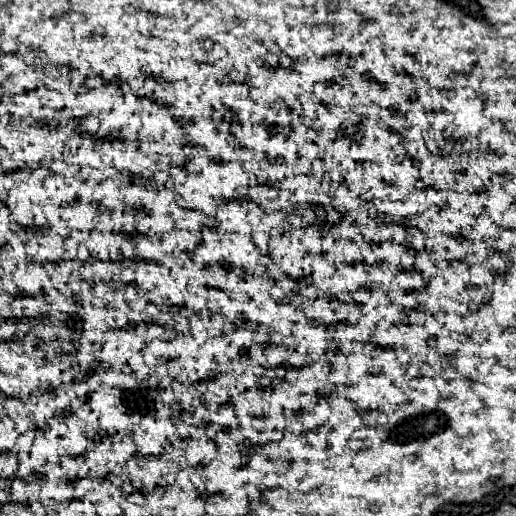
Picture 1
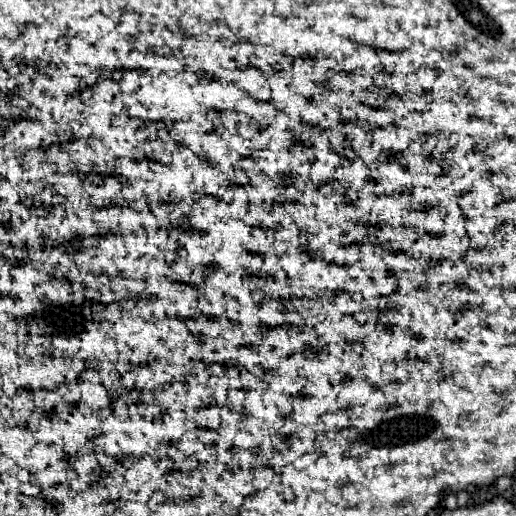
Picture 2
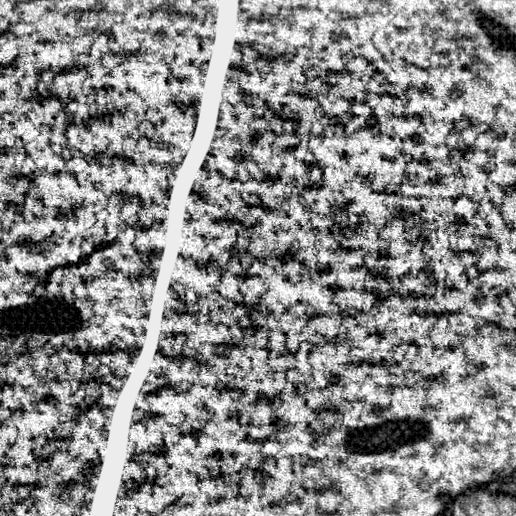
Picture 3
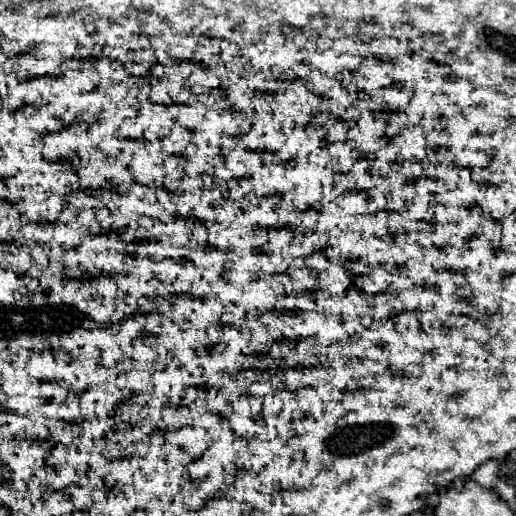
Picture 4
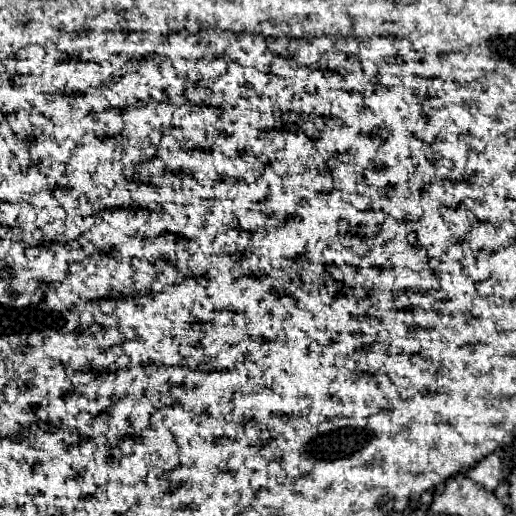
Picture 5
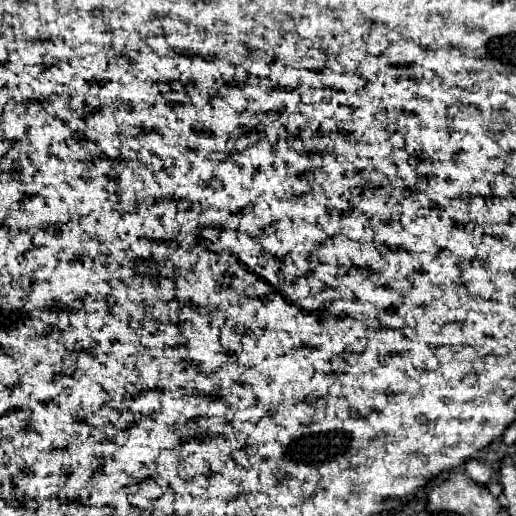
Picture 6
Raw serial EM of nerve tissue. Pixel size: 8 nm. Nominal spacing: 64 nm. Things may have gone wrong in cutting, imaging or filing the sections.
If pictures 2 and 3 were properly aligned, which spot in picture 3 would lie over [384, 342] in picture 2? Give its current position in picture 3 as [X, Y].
[392, 344]

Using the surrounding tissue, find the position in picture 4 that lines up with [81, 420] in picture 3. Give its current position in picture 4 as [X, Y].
[91, 422]

